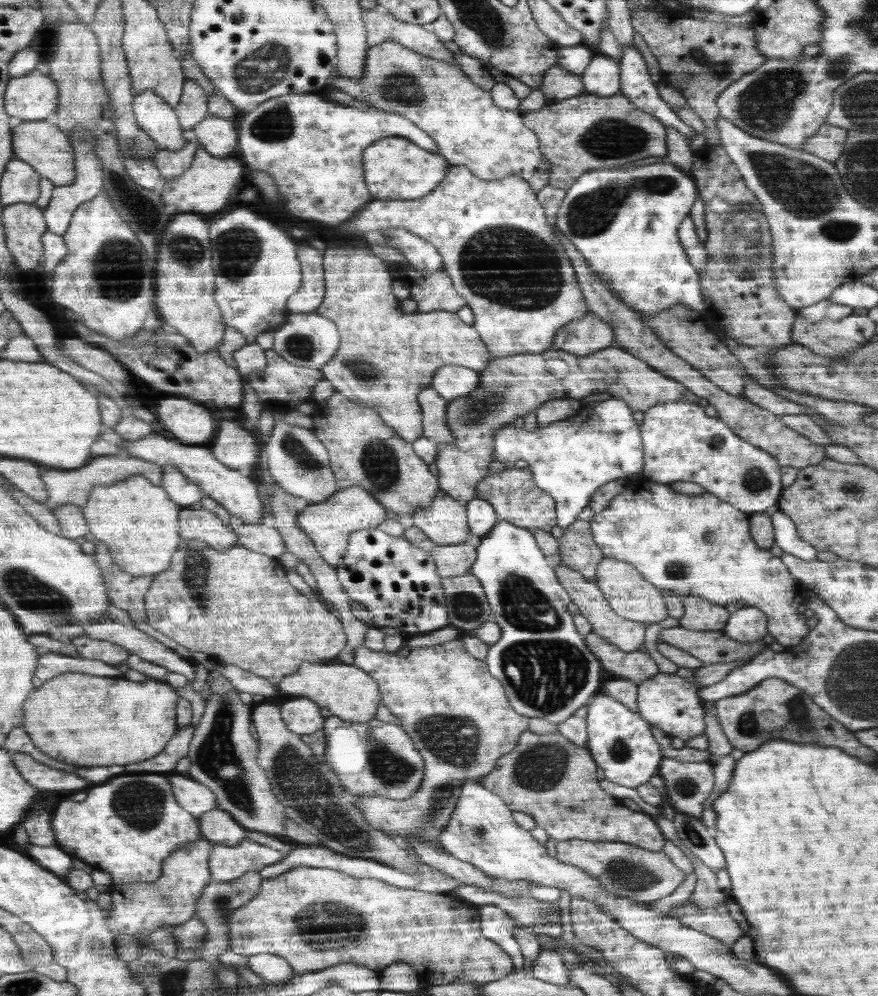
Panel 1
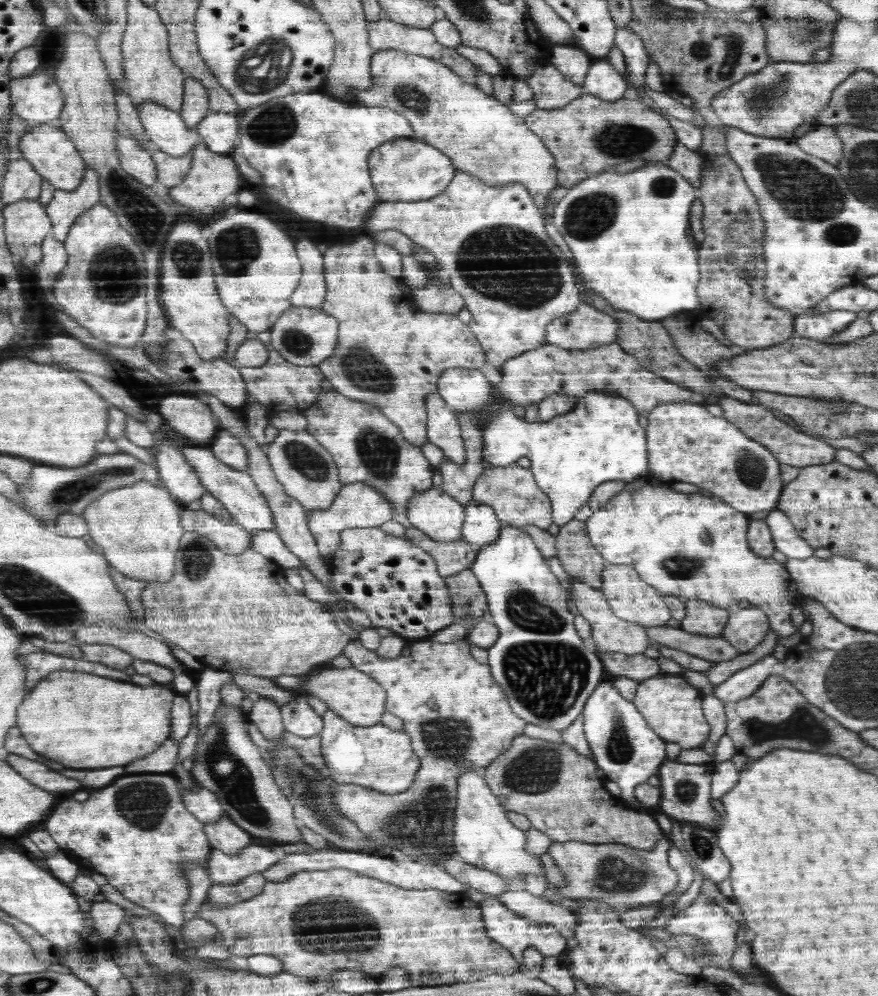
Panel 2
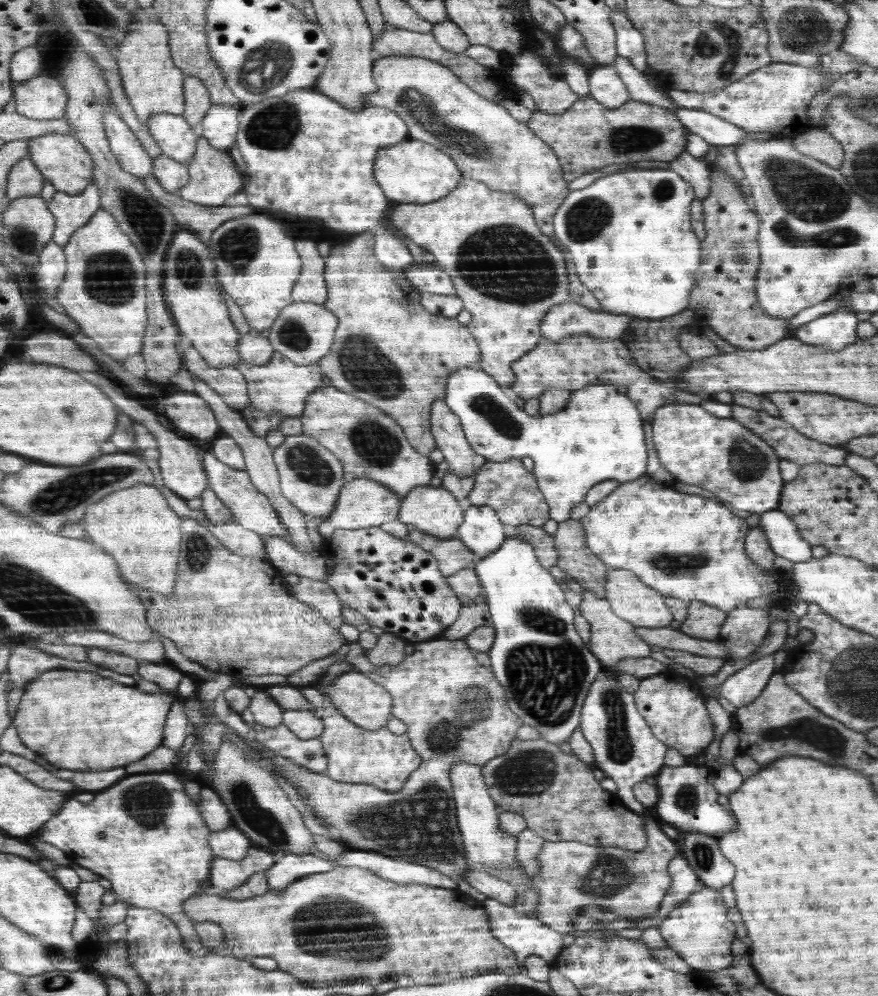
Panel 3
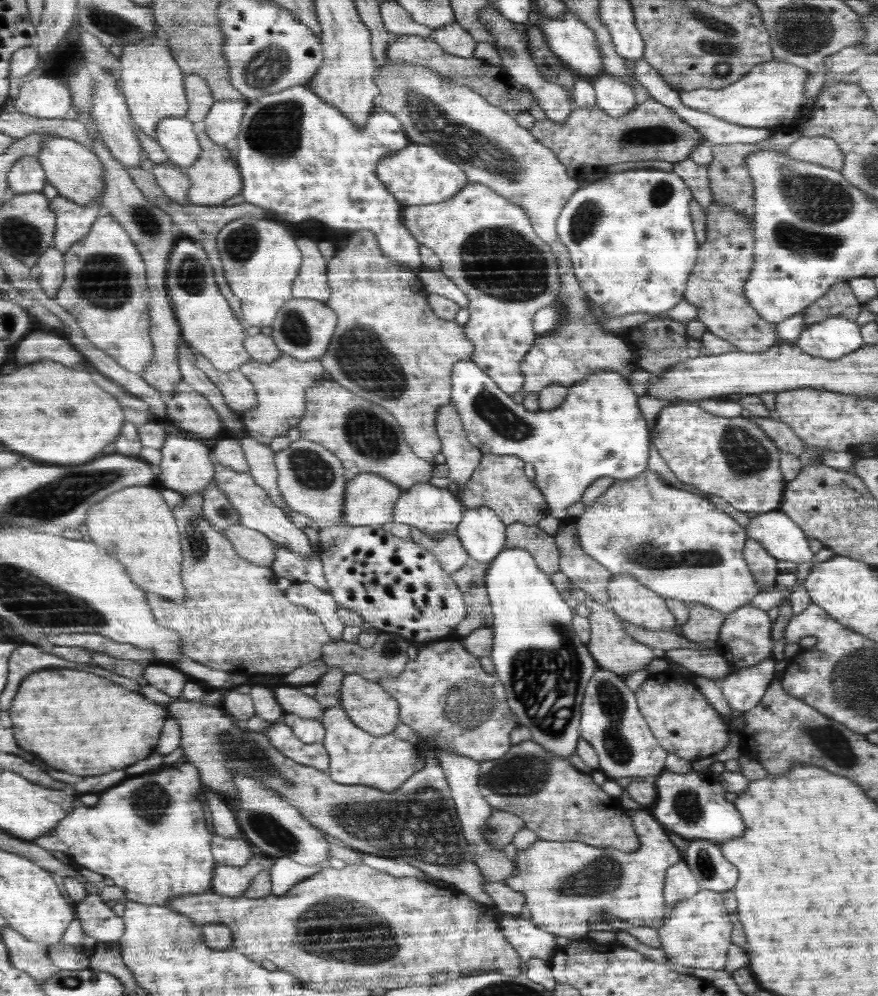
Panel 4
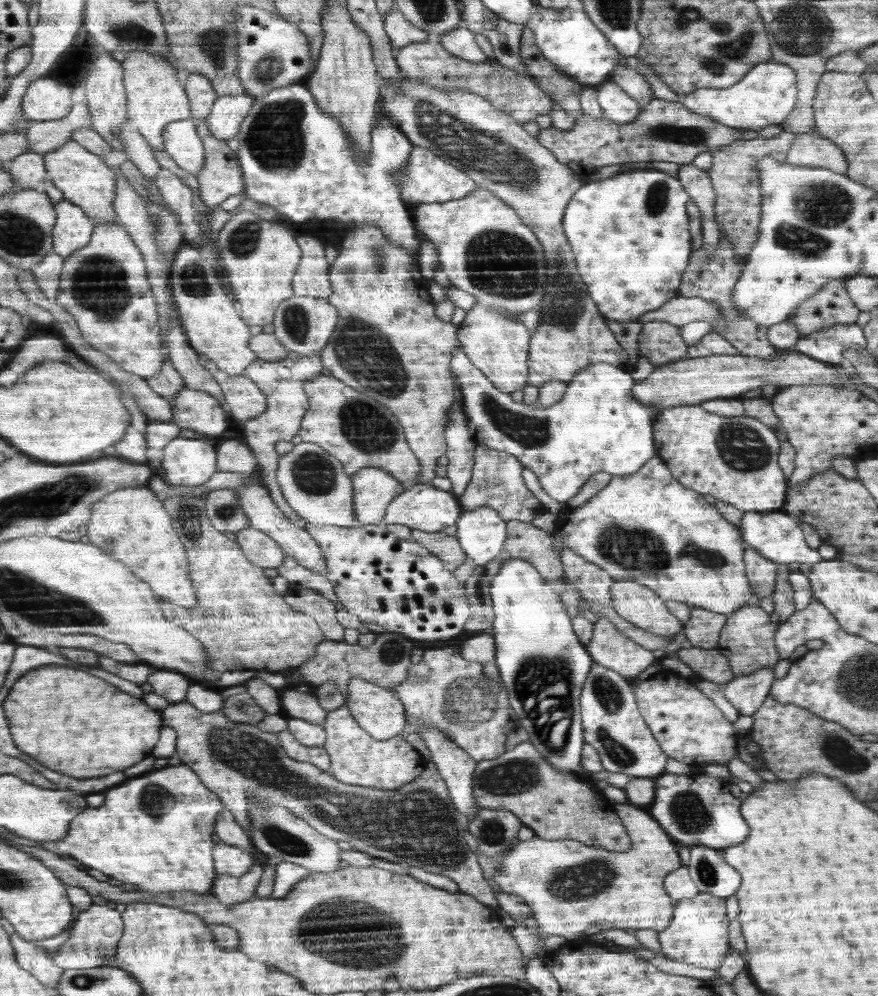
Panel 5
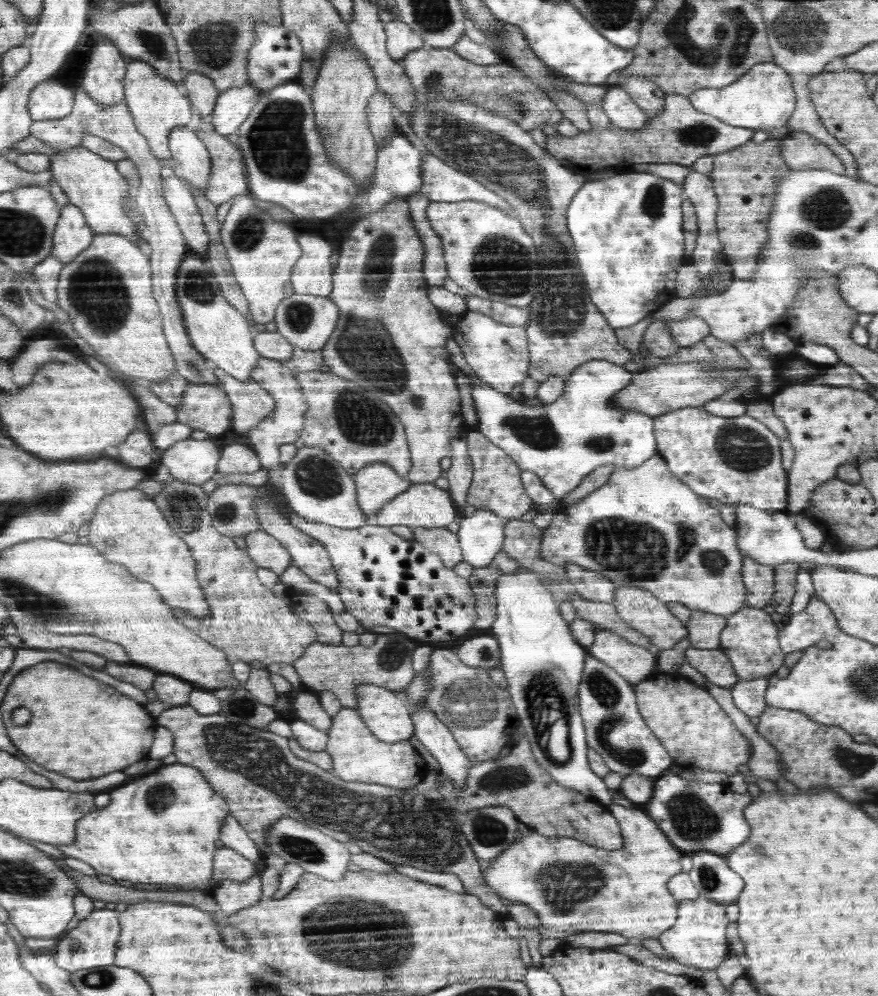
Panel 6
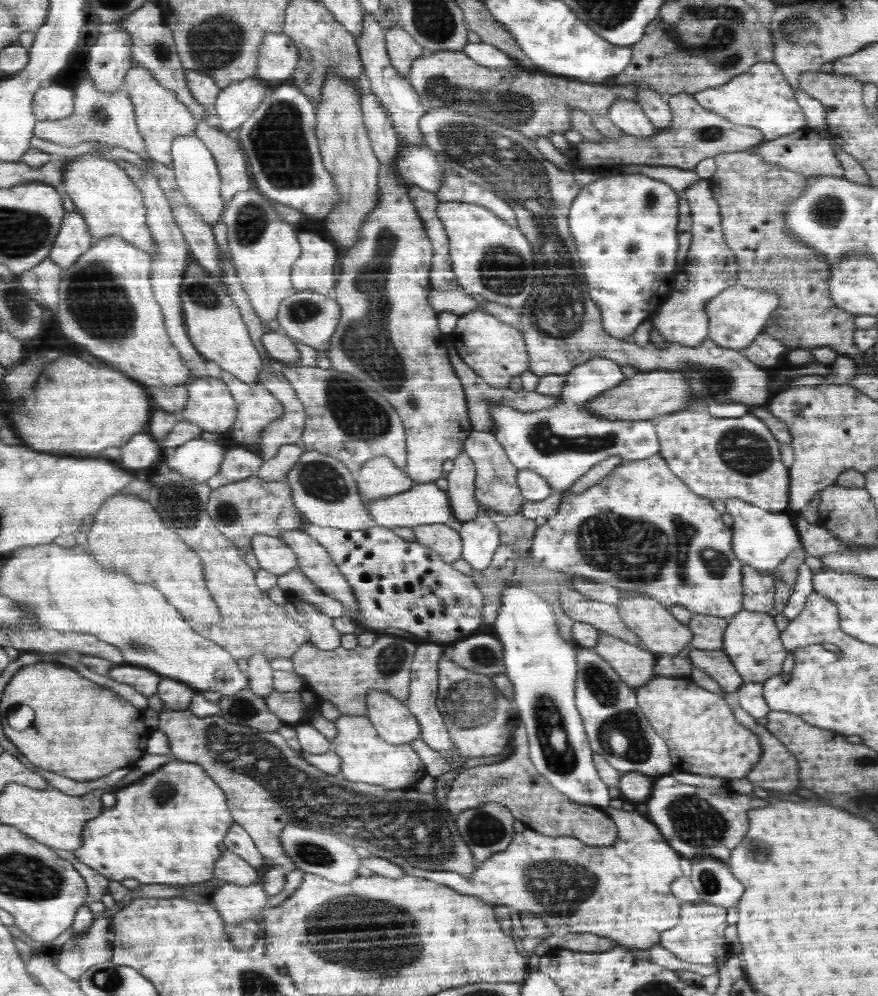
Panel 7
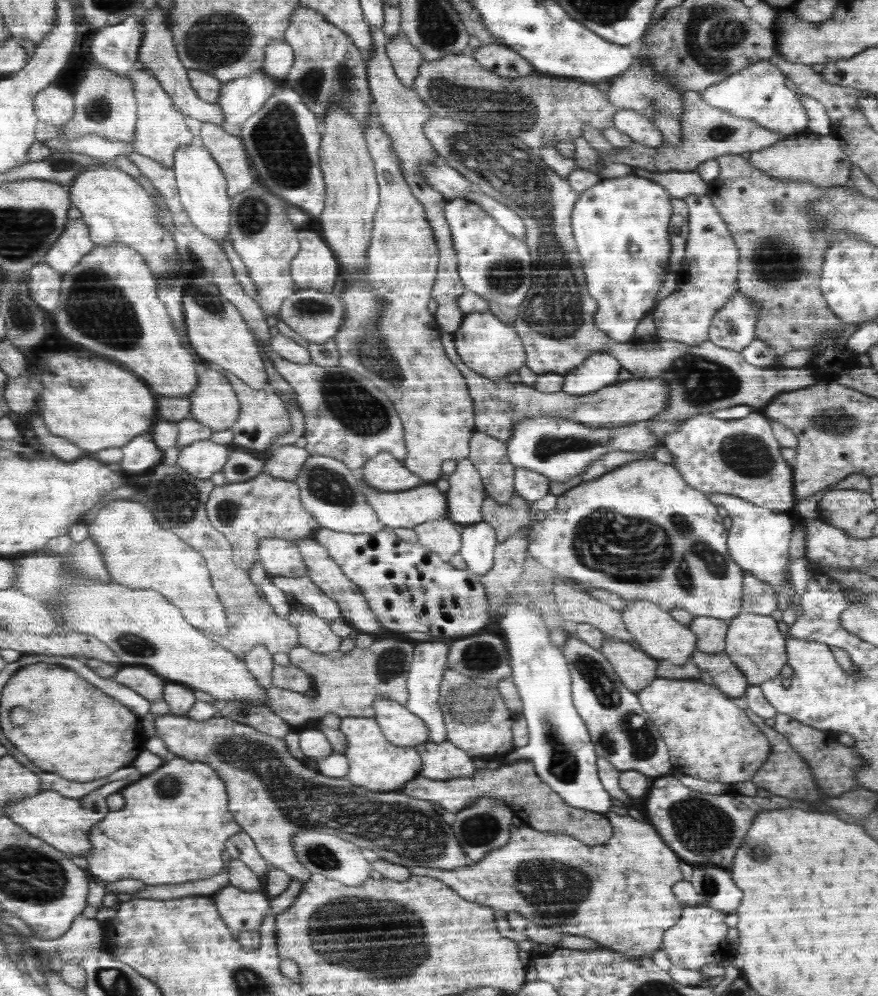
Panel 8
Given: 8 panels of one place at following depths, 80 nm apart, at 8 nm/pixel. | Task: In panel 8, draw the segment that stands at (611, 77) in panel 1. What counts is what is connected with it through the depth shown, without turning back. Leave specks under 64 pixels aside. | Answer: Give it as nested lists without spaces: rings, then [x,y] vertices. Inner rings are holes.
[[[618,109],[613,114],[613,125],[632,140],[646,146],[656,149],[666,144],[661,130],[657,128],[653,121],[635,110]]]

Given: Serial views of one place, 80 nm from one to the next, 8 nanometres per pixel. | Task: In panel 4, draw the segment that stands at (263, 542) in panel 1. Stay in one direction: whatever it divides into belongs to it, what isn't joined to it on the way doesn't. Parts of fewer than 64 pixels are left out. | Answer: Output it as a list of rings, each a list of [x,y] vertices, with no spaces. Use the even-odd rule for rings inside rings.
[[[280,544],[275,553],[276,558],[271,565],[278,578],[287,578],[292,584],[314,585],[329,592],[323,564],[318,554],[305,557]]]

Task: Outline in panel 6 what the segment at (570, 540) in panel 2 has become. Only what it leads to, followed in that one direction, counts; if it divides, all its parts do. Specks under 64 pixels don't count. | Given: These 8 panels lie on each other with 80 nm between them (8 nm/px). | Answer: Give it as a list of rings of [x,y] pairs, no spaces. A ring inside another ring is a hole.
[[[575,564],[565,566],[565,580],[574,584],[576,593],[582,598],[601,603],[612,603],[617,589],[609,578],[603,577],[597,572],[587,571]]]

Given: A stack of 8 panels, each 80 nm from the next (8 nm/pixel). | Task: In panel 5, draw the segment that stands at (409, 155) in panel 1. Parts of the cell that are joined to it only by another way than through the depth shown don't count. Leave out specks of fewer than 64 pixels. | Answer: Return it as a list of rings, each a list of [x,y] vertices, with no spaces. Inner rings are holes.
[[[414,146],[407,165],[401,170],[401,176],[403,202],[407,206],[416,205],[416,202],[419,204],[433,204],[434,202],[460,200],[460,198],[466,198],[468,194],[472,194],[474,190],[478,190],[477,184],[466,173],[452,166],[445,158],[440,158],[434,154],[430,147]]]

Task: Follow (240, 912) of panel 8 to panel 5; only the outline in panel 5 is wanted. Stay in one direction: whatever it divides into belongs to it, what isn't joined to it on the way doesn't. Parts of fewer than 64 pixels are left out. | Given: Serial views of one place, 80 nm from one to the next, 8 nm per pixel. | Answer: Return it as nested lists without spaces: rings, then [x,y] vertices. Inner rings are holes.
[[[255,862],[242,876],[219,875],[212,892],[228,906],[246,902],[255,896],[255,890],[262,880],[263,866]]]

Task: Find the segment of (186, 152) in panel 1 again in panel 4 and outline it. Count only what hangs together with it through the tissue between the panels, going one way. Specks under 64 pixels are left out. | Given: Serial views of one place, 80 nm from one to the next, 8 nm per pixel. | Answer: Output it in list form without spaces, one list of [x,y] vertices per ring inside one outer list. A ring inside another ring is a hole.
[[[168,161],[167,163],[157,164],[152,171],[157,176],[156,182],[160,184],[166,195],[170,196],[172,200],[180,202],[182,206],[194,204],[190,201],[193,182],[186,168]]]

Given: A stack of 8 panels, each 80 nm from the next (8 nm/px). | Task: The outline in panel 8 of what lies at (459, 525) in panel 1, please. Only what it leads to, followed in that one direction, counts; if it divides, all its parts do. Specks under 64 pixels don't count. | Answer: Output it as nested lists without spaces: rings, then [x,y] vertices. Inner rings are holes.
[[[359,478],[362,490],[366,493],[367,502],[378,513],[380,521],[390,529],[395,528],[413,528],[416,525],[422,525],[424,522],[444,519],[446,516],[446,497],[445,492],[440,492],[434,488],[434,483],[427,483],[404,491],[384,492],[376,490]]]

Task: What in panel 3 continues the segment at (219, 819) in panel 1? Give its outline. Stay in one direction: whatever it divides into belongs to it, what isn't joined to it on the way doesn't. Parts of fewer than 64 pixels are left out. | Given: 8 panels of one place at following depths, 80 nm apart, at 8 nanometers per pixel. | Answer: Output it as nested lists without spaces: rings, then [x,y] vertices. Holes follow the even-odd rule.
[[[234,824],[223,831],[213,831],[211,845],[218,857],[239,861],[247,856],[253,844]]]

